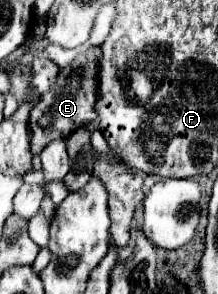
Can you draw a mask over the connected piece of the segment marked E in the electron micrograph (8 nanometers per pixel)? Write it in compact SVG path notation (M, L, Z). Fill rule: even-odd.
M91 47L87 53L81 53L69 67L61 69L53 87L53 93L45 93L37 107L29 113L29 131L31 131L31 151L39 155L43 147L59 137L69 137L79 127L97 119L95 101L97 101L97 79L95 71L99 67L101 49Z

